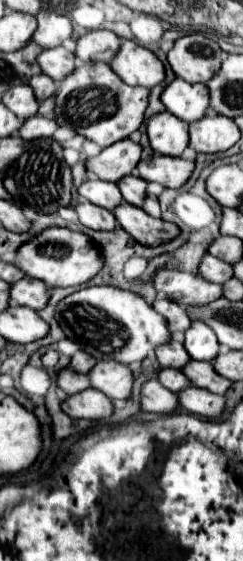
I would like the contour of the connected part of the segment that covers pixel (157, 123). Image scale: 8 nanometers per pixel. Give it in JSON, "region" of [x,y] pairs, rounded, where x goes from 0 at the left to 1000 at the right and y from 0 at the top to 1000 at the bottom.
{"region":[[[650,200],[609,210],[609,250],[634,271],[741,278],[774,260],[774,221],[700,200]]]}

